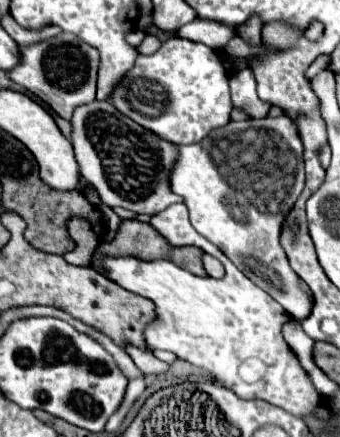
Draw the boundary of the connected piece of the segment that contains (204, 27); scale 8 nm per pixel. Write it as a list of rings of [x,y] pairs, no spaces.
[[[196,18],[179,28],[177,36],[186,38],[195,42],[202,42],[214,50],[223,50],[227,40],[233,36],[229,28],[225,28],[224,24],[212,21],[201,20]]]

